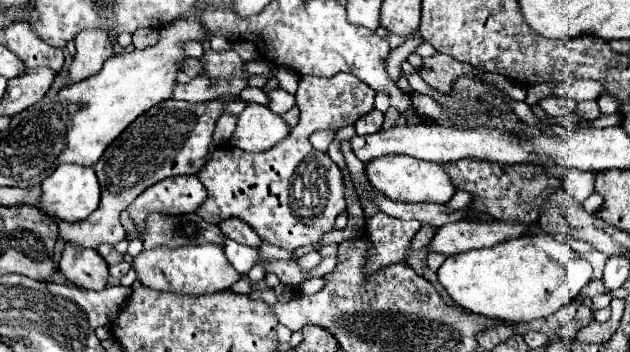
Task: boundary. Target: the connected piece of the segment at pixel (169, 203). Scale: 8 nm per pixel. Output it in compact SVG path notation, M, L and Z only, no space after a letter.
M181 175L181 177L173 177L173 179L165 179L161 183L155 183L153 187L149 187L145 191L145 195L139 195L129 207L129 215L137 225L137 231L143 231L143 221L147 217L147 213L167 213L167 215L181 215L181 213L195 213L207 199L207 191L201 185L201 181L197 179L197 175Z

